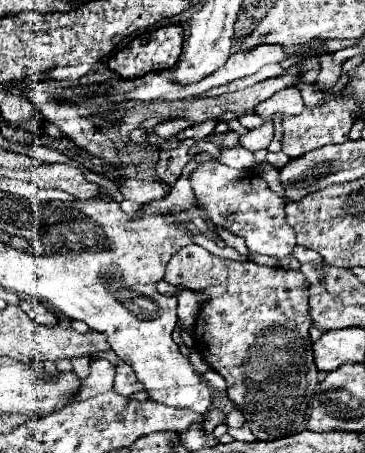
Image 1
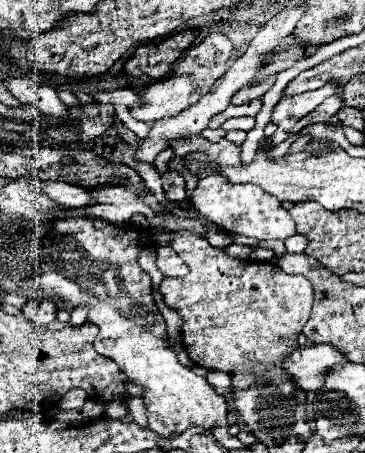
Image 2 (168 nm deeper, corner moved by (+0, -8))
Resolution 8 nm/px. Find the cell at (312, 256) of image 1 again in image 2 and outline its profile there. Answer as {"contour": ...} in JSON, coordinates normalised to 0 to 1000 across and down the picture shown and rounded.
{"contour":[[[808,517],[781,534],[781,547],[792,561],[830,561],[841,547],[841,525],[825,517]]]}

